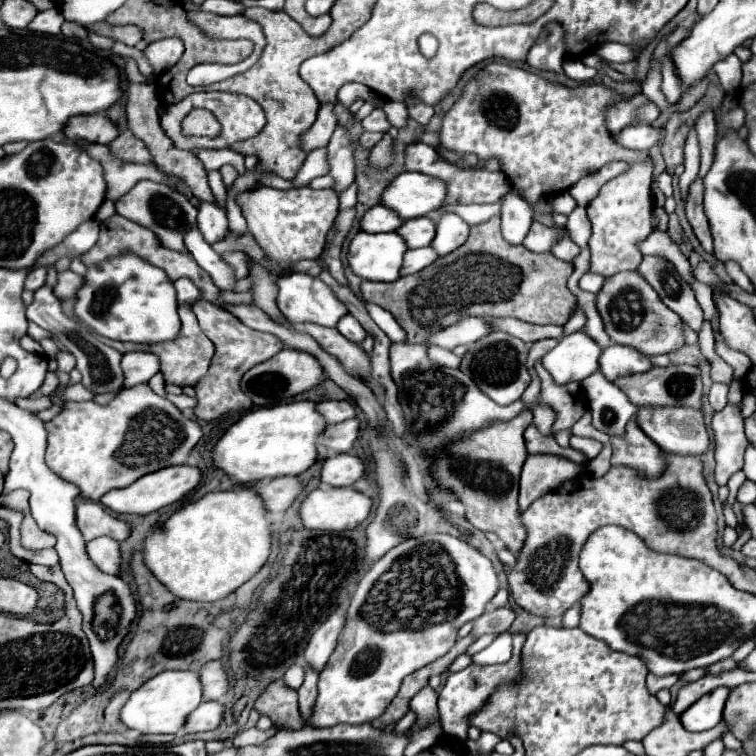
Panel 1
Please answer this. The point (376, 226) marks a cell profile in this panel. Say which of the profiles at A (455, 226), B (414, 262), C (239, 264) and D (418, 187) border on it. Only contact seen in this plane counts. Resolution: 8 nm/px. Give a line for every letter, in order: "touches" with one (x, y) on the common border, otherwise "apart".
A: apart
B: apart
C: apart
D: touches (392, 210)

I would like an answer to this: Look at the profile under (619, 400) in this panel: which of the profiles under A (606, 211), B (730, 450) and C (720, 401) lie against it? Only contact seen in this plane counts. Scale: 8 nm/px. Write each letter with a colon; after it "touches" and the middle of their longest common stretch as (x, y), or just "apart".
A: apart
B: apart
C: apart

